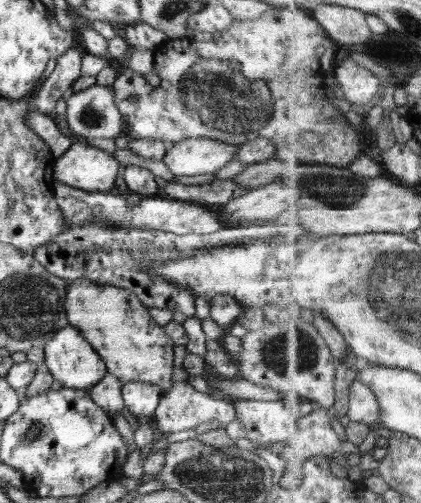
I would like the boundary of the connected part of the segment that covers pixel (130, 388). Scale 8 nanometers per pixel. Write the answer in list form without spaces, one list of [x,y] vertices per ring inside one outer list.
[[[143,381],[122,384],[122,398],[127,409],[133,415],[145,415],[149,419],[154,417],[162,393],[159,385],[151,385]]]

